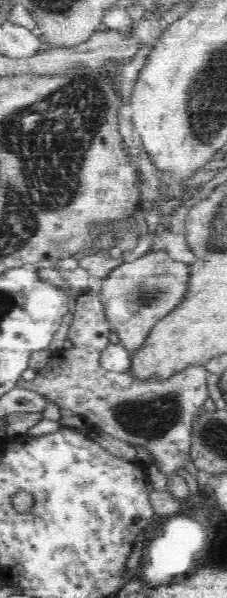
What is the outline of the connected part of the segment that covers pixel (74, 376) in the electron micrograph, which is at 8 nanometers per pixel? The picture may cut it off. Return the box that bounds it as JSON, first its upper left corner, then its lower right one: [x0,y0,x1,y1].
[17,291,210,502]

